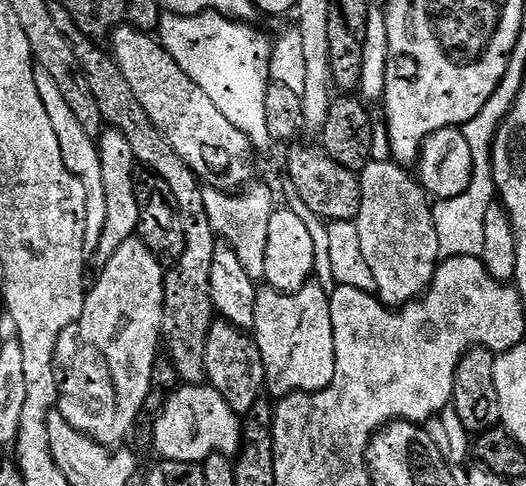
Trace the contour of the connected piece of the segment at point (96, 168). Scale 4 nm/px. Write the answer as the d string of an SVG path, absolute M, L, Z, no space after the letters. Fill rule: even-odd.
M37 64L34 81L37 82L38 93L41 94L42 105L49 114L50 121L53 122L54 133L58 133L58 143L62 148L62 159L66 164L66 169L85 186L86 192L86 234L83 238L85 252L92 253L100 242L102 231L106 225L107 200L106 189L102 180L102 167L100 150L97 140L86 129L82 128L70 105L63 99L63 94L59 92L58 85L51 76L51 72Z

